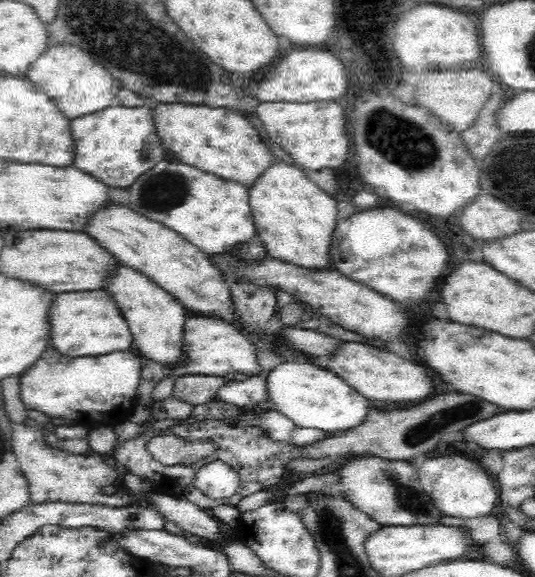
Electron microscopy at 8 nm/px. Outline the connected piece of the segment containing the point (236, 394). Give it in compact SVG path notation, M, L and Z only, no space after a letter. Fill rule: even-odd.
M232 375L222 378L222 383L213 392L215 401L237 406L257 406L267 400L266 380L253 375L251 379L238 382Z

